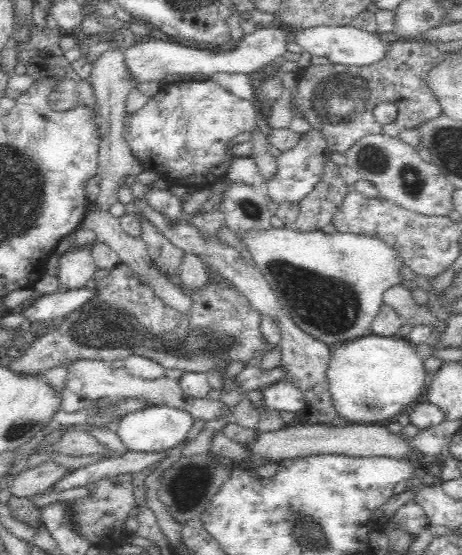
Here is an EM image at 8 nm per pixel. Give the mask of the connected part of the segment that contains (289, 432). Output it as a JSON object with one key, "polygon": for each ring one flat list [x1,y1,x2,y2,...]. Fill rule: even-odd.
{"polygon":[[299,423,294,426,286,426,278,432,259,432,254,446,246,446,254,455,262,459,262,462,278,462,283,458,305,457,313,454,346,454,367,456,387,456,399,459,408,458,416,453,412,446,407,444,407,437,394,435,386,424,310,424]]}

